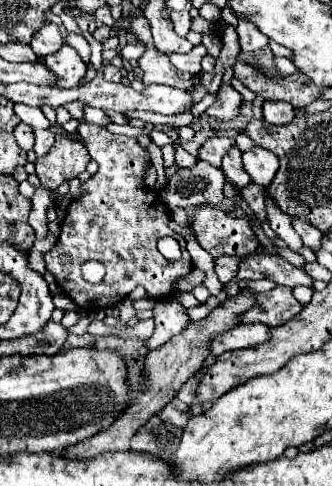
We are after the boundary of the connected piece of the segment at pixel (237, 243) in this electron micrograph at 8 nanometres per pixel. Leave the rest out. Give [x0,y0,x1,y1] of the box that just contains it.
[191,207,259,257]

